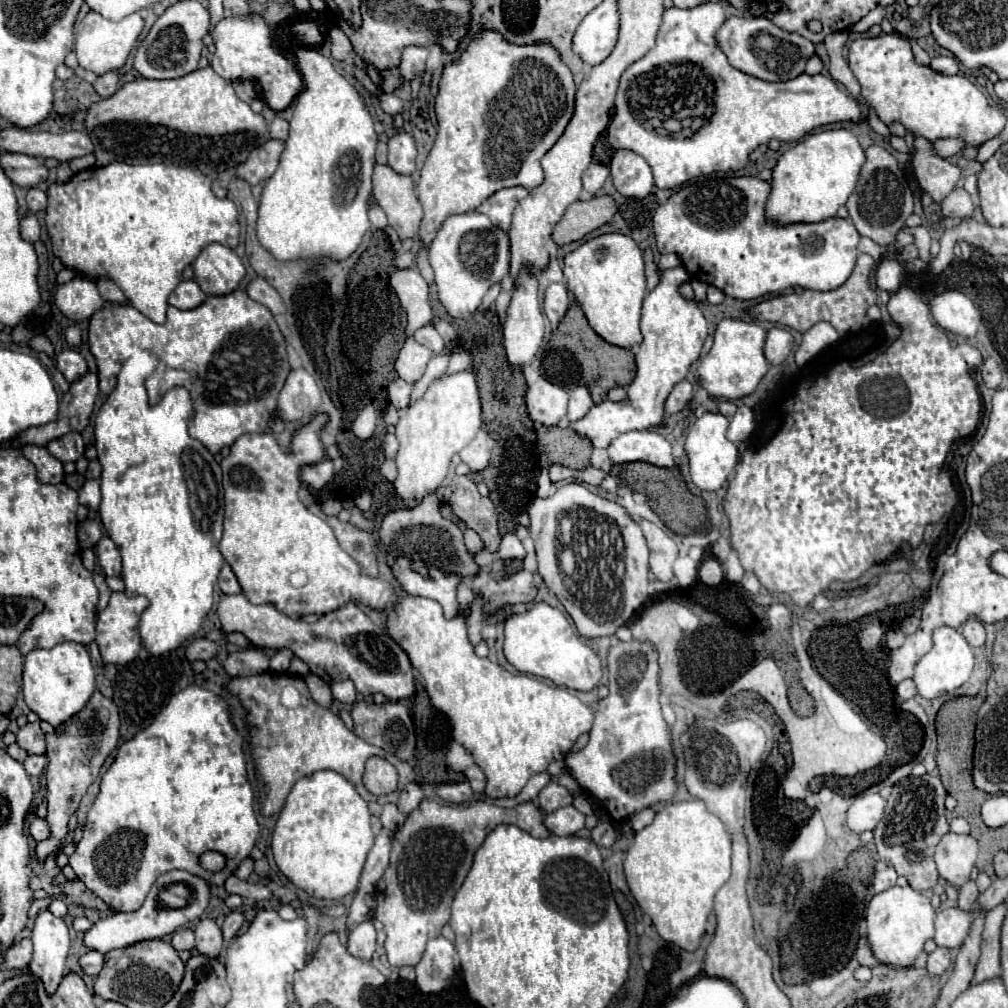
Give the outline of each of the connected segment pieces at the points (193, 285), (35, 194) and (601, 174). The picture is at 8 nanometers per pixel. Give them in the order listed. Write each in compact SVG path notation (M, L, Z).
M189 279L189 281L181 281L177 285L177 289L169 295L169 305L177 307L177 309L195 309L197 305L201 305L201 301L205 301L205 293L201 293L197 281Z
M29 189L27 193L27 205L33 213L39 213L39 211L45 211L47 207L47 193L41 191L41 189Z
M591 163L591 165L585 169L585 173L583 173L583 189L585 189L587 193L595 195L595 193L603 187L603 183L605 183L607 177L609 177L609 167L607 167L607 165Z

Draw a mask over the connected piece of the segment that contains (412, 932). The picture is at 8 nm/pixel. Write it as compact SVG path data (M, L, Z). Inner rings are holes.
M423 799L407 817L405 825L397 829L393 835L391 863L373 893L377 901L375 919L385 927L385 951L393 967L417 967L429 937L439 937L443 925L449 921L453 897L463 885L477 849L483 845L489 831L501 823L513 823L537 839L549 835L543 825L543 813L535 803L501 809L487 801L451 807Z

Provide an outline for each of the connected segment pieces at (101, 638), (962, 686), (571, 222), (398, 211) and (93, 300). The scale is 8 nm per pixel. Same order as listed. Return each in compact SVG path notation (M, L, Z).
M113 593L109 599L109 605L99 613L97 619L97 645L101 659L105 663L113 665L125 665L137 657L141 651L141 635L139 635L139 619L141 613L147 609L149 601L145 597L127 597L125 593Z
M937 627L933 631L933 647L929 653L925 653L917 665L915 665L915 675L913 681L917 685L917 693L925 699L935 699L939 695L949 693L949 691L957 690L957 696L976 696L980 691L982 692L988 680L988 670L984 671L984 681L978 680L977 668L973 668L973 651L969 647L969 643L965 641L965 637L951 627Z
M609 195L593 197L591 201L575 201L553 229L555 245L569 245L581 241L591 231L609 223L615 215L615 201Z
M375 165L373 197L401 239L417 235L421 203L417 201L413 179L409 175L401 175L389 165Z
M79 275L59 285L55 293L55 305L65 317L73 321L91 317L97 309L101 309L101 301L103 297L97 293L95 281Z

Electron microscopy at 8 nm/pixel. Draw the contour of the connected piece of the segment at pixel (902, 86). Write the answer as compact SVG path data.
M893 33L855 39L849 47L849 67L861 83L863 99L875 107L879 119L887 125L901 121L913 135L923 135L931 141L961 139L967 147L981 147L1005 129L1005 111L989 105L977 85L963 75L949 77L917 65L909 41Z

